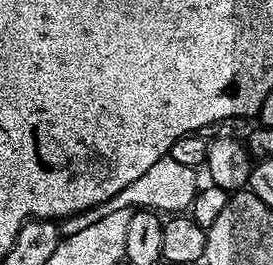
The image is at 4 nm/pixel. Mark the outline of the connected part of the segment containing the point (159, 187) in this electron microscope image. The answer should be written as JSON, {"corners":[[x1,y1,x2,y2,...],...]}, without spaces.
{"corners":[[167,157,156,161,156,165,152,165,152,169,148,169,142,176,136,177,136,181,132,181,132,185,120,189,120,193,116,193,116,197,108,197,108,201,104,201,100,205,92,205,80,213,67,215,58,223,58,232,64,237,72,233,81,233,88,225,93,225,96,221,108,217,108,213,116,213,116,209,125,207,159,213,185,212,193,204,194,197,200,190,200,182,198,183,198,179,194,175,197,174,192,173,192,168,188,165,180,165,180,161,175,159]]}

